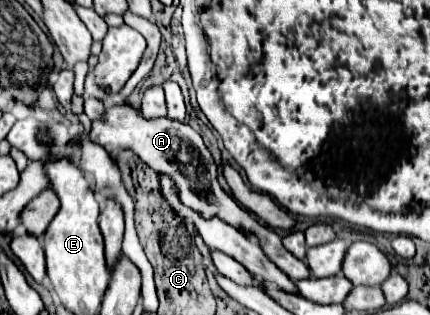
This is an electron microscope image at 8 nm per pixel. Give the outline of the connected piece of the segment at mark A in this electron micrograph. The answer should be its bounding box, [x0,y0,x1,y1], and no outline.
[86,105,312,283]

